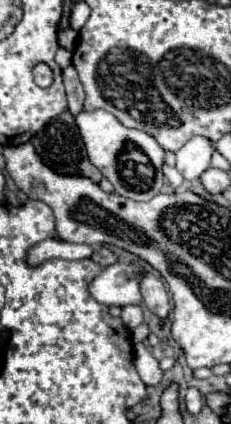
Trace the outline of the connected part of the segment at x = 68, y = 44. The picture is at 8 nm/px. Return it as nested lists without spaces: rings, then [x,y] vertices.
[[[65,29],[65,31],[59,31],[57,39],[59,39],[59,45],[61,45],[63,49],[71,51],[71,49],[75,47],[75,39],[77,39],[77,31],[73,31],[73,29]]]

